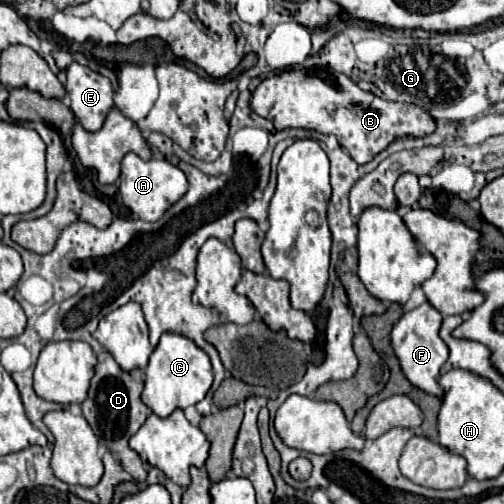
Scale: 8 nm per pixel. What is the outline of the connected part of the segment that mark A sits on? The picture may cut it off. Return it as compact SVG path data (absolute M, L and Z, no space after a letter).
M135 152L125 154L121 160L121 176L119 176L119 194L123 204L130 209L132 216L141 218L145 222L159 220L165 210L175 204L187 192L187 178L185 174L163 158L141 160Z

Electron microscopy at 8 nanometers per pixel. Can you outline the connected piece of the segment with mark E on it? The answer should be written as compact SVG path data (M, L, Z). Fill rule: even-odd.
M73 62L65 70L65 74L69 108L73 110L77 122L81 122L85 130L97 132L103 126L107 112L113 108L111 82L105 76L77 62Z

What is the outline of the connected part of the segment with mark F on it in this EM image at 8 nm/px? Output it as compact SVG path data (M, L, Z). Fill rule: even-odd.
M423 302L421 306L405 312L391 330L391 346L393 346L395 356L399 358L401 372L405 374L405 378L415 388L419 388L431 396L437 396L437 398L443 396L443 390L437 384L439 370L445 364L445 360L449 358L449 350L443 344L443 340L439 338L441 320L443 320L443 316L429 302Z

